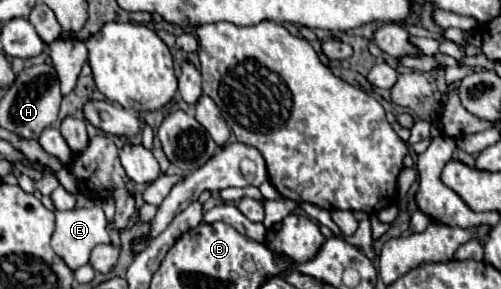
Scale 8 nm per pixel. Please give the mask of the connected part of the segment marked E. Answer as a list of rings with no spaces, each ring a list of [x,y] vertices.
[[[100,206],[56,212],[52,248],[70,270],[88,264],[90,252],[98,242],[112,242]]]

